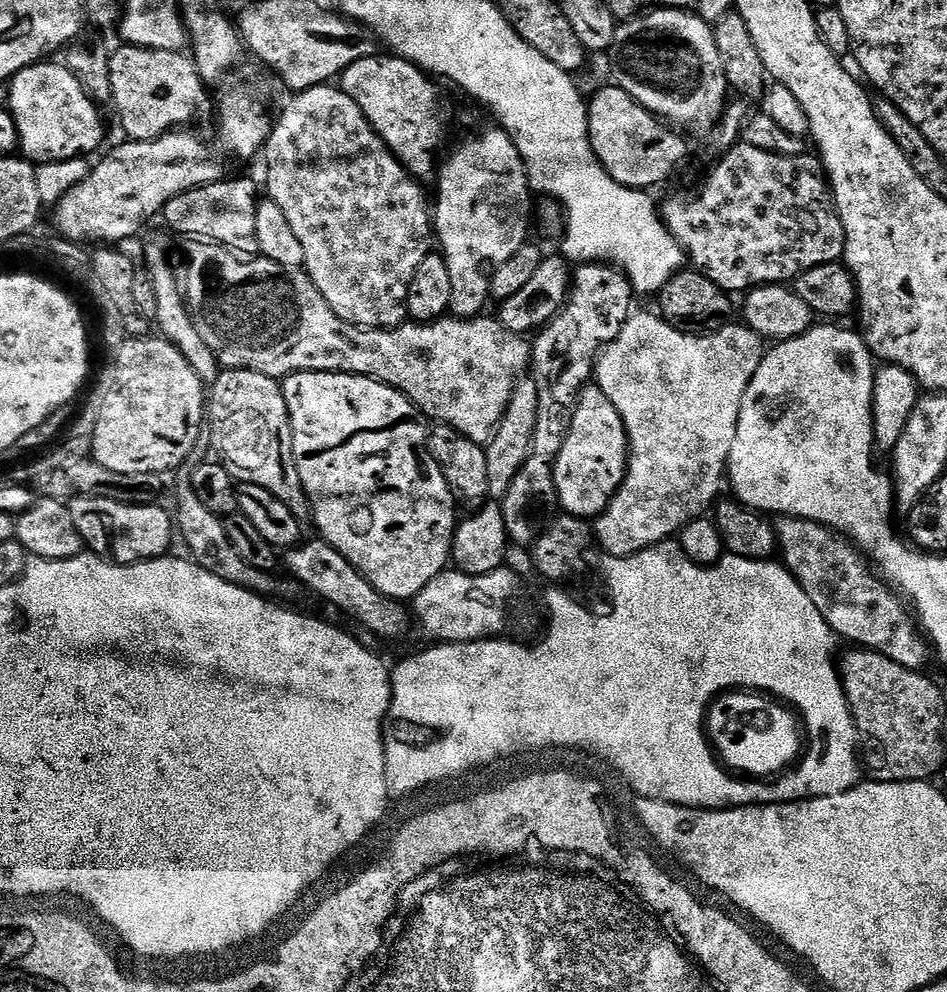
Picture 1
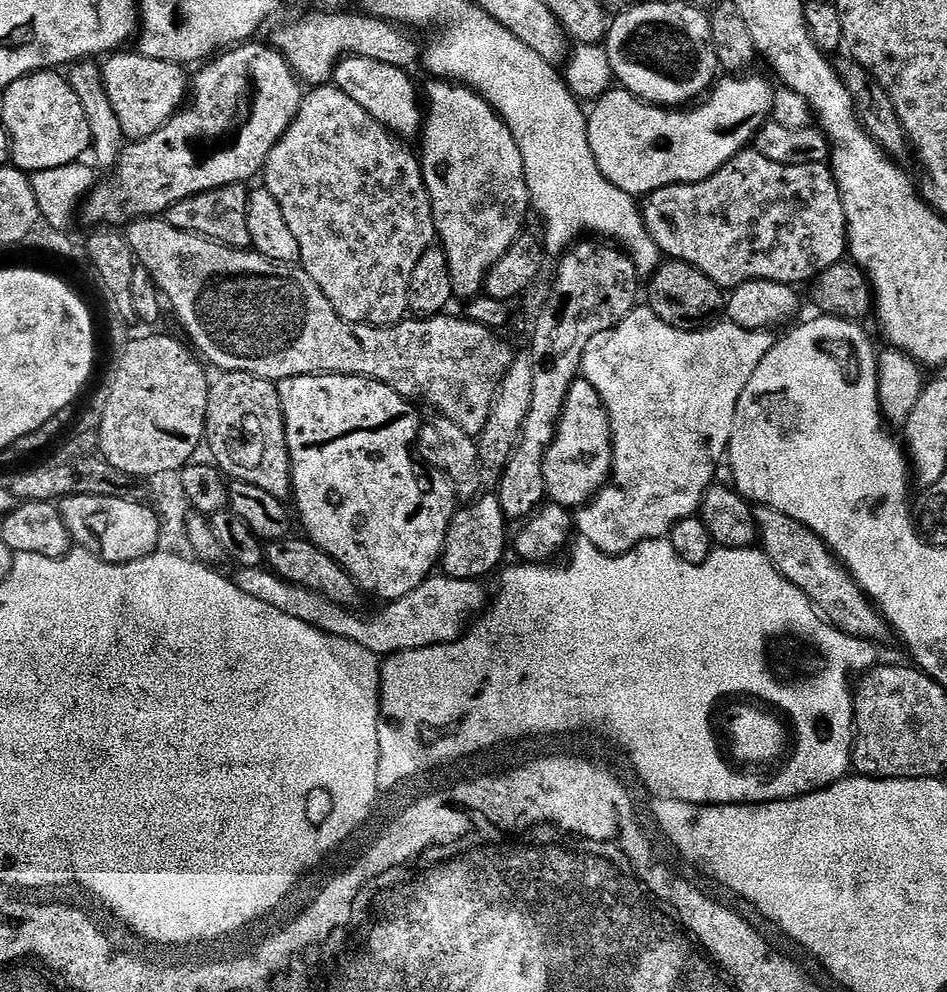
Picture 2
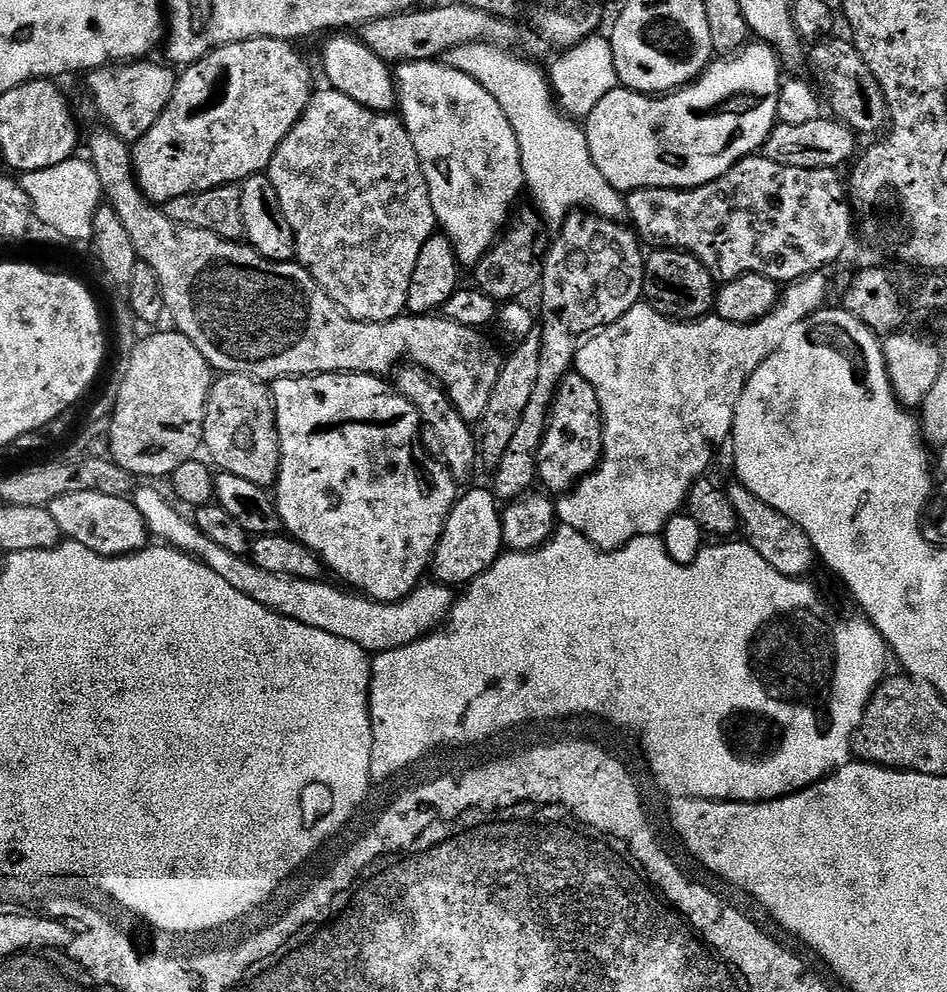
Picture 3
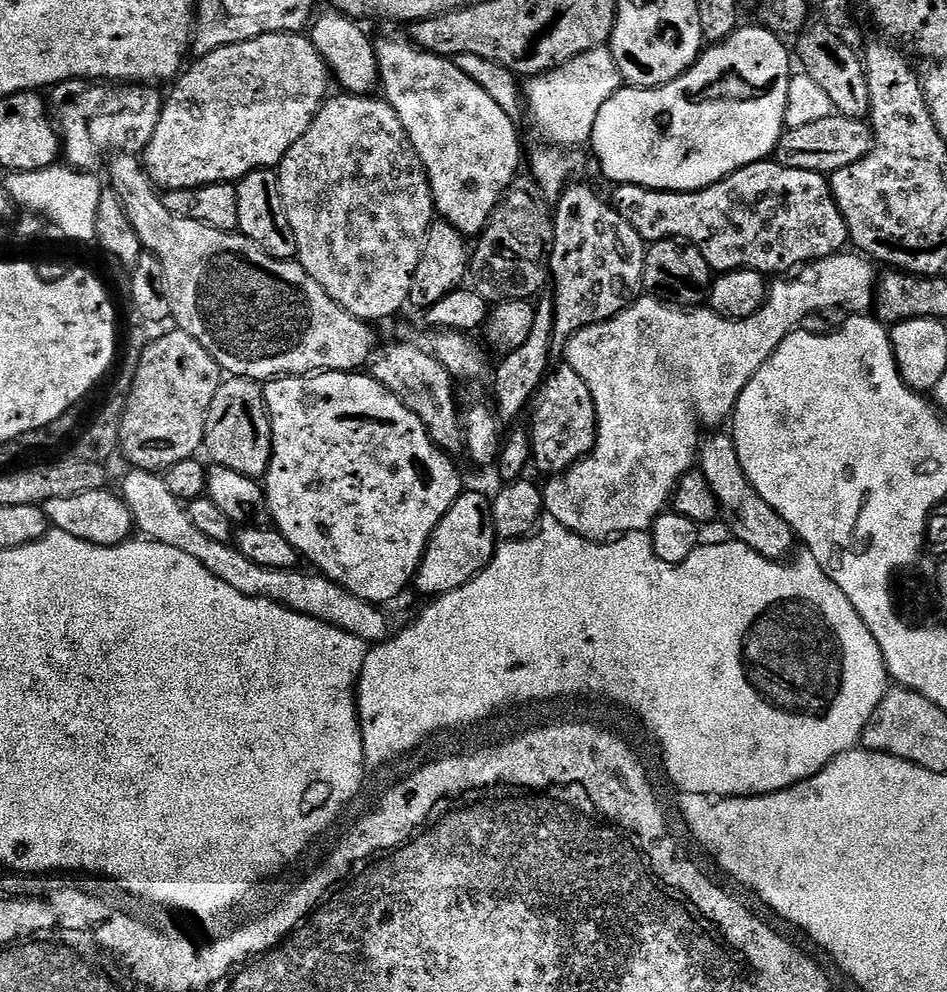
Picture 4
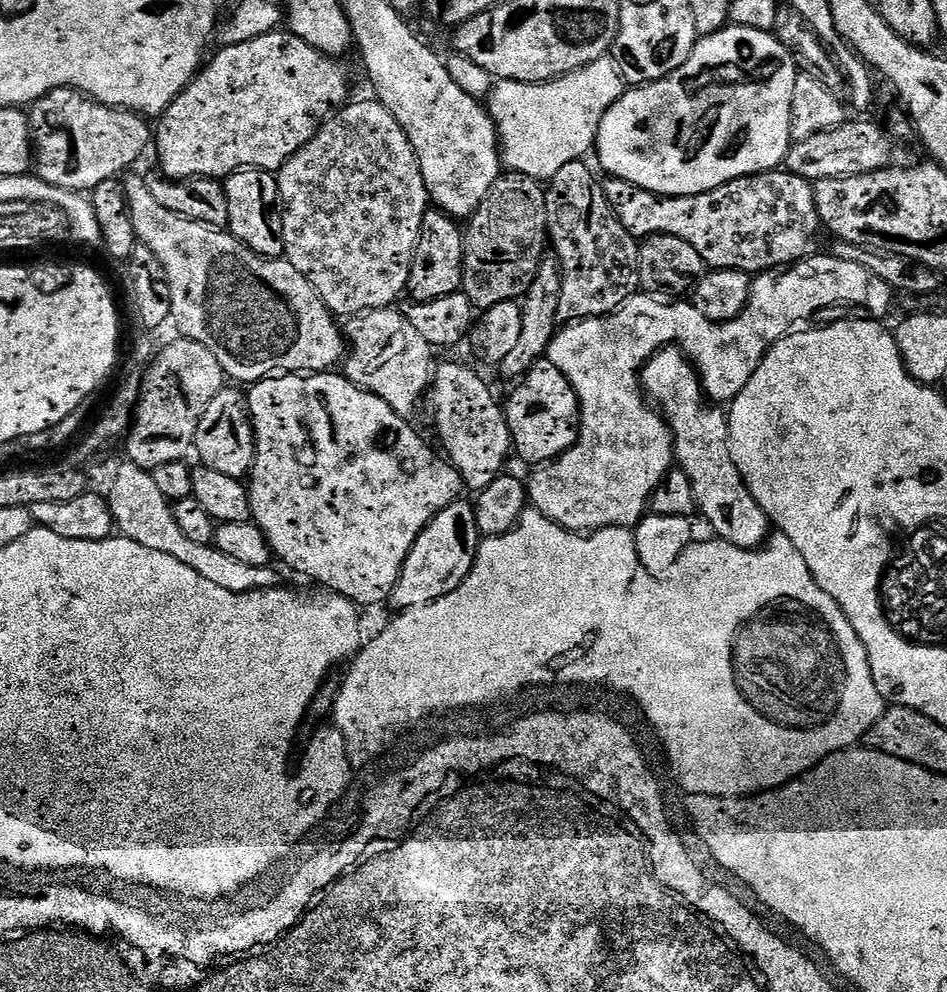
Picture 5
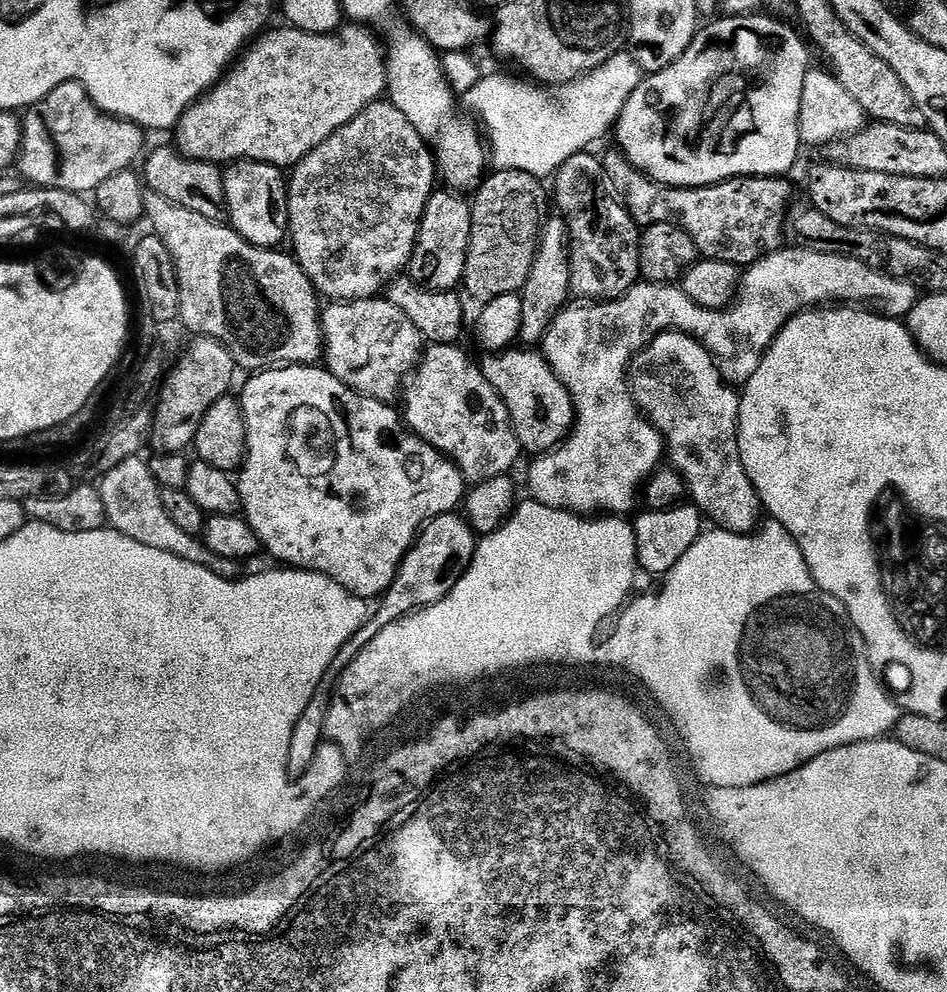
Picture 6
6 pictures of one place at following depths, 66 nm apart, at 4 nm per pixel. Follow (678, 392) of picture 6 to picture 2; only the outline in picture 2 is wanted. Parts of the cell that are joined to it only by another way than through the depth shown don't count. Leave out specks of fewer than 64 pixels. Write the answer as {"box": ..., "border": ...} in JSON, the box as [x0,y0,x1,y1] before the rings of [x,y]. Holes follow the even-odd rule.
{"box":[755,506,890,642],"border":[[[763,506],[755,509],[758,544],[769,562],[798,590],[805,592],[829,624],[841,628],[846,634],[860,636],[864,640],[881,642],[890,636],[887,620],[879,608],[864,595],[843,559],[826,546],[814,530],[802,522],[790,518],[773,508]]]}

